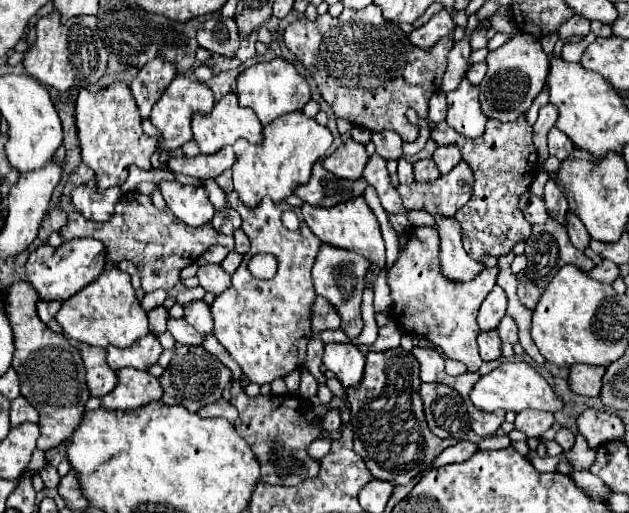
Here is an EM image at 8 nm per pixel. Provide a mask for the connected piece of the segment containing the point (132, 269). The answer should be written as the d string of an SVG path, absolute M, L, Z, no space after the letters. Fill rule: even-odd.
M123 260L123 262L119 262L117 264L123 272L129 272L131 274L131 282L133 282L133 288L137 290L141 284L139 284L139 270L137 270L137 266L133 264L133 262L127 262L127 260Z

